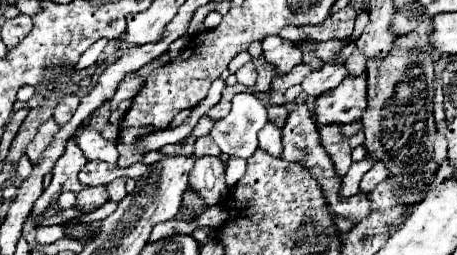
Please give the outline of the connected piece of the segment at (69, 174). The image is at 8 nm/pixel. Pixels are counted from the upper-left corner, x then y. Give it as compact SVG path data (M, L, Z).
M82 126L76 130L76 134L66 142L66 150L64 154L56 160L56 166L52 170L52 182L50 186L42 192L42 196L38 198L38 202L34 204L34 216L40 216L52 202L56 202L56 198L60 196L60 192L64 190L72 190L78 192L84 186L78 182L76 174L80 172L80 168L86 164L86 156L84 152L78 148L76 140L78 134L82 132Z

